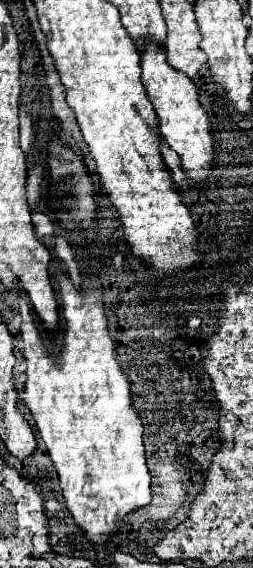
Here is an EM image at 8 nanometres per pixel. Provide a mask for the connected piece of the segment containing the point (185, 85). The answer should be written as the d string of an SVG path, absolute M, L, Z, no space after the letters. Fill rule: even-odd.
M153 41L145 45L145 53L141 57L141 81L149 101L157 111L161 135L165 137L169 147L179 155L181 169L189 175L193 183L205 185L209 181L209 171L213 169L213 137L209 115L199 103L199 95L193 81L187 79L183 73L171 69L165 51L153 45Z

